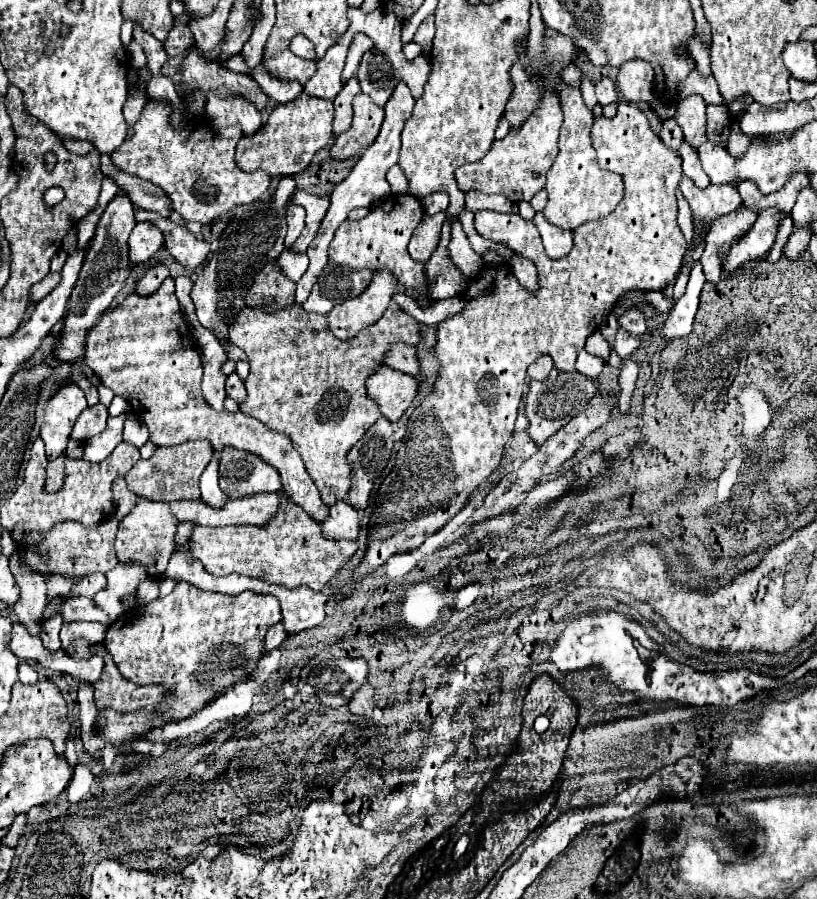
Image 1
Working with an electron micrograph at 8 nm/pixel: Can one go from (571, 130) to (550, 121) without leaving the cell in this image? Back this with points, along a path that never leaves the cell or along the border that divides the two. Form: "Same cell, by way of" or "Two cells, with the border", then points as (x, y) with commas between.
Two cells, with the border (545, 189), (546, 173), (554, 164), (559, 153), (559, 132), (563, 123), (561, 97), (557, 91)

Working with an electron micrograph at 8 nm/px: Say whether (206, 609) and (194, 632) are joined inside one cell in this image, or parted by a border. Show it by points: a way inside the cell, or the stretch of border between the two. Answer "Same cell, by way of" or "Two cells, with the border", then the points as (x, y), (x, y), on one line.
Same cell, by way of (195, 619)

